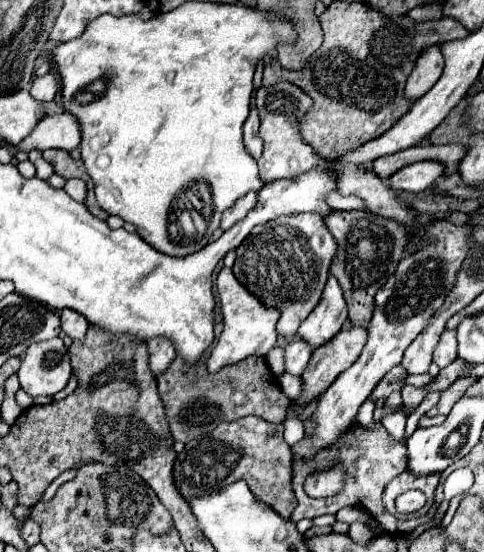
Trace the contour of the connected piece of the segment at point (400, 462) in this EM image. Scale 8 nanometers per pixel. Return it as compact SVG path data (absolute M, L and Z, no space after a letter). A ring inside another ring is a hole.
M353 422L353 426L351 426L347 432L349 432L349 434L343 436L341 444L337 442L337 446L331 448L331 454L329 454L327 448L325 448L325 450L317 452L317 456L315 456L313 460L303 462L301 466L297 466L297 470L293 470L293 490L295 490L295 496L297 496L297 500L299 500L299 506L295 508L291 522L297 524L297 522L303 520L303 518L317 518L317 516L323 516L323 514L337 514L337 510L341 510L343 506L357 506L357 504L361 502L361 506L377 520L377 524L379 524L385 532L389 532L389 534L393 534L393 536L399 536L401 532L412 532L418 526L428 523L429 520L433 518L433 514L436 513L438 506L443 501L442 499L444 499L443 484L445 480L440 476L439 480L441 480L441 482L439 482L435 492L434 504L425 516L408 521L399 520L399 518L395 518L393 514L389 514L389 512L385 510L385 506L383 506L383 502L381 502L381 494L383 494L385 486L387 486L395 476L399 476L401 472L407 470L407 446L405 446L405 442L393 440L393 437L387 433L381 422L376 422L373 427L361 426L361 424ZM339 464L341 464L341 468L345 470L345 484L343 484L343 490L341 490L339 494L331 496L331 498L319 498L319 500L315 500L315 504L313 504L313 498L309 498L309 496L305 494L305 490L303 490L305 478L307 478L309 474L317 472L317 470L327 470L327 468L333 468L333 466L339 466Z

